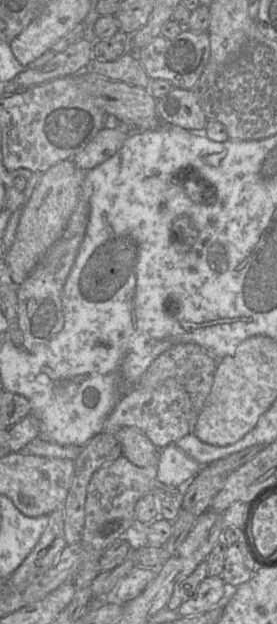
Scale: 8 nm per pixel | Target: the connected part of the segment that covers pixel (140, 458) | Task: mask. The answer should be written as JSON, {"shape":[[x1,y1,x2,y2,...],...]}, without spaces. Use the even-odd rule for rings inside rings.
{"shape":[[122,427,116,434,122,455,138,467,158,464,159,449,136,427]]}

